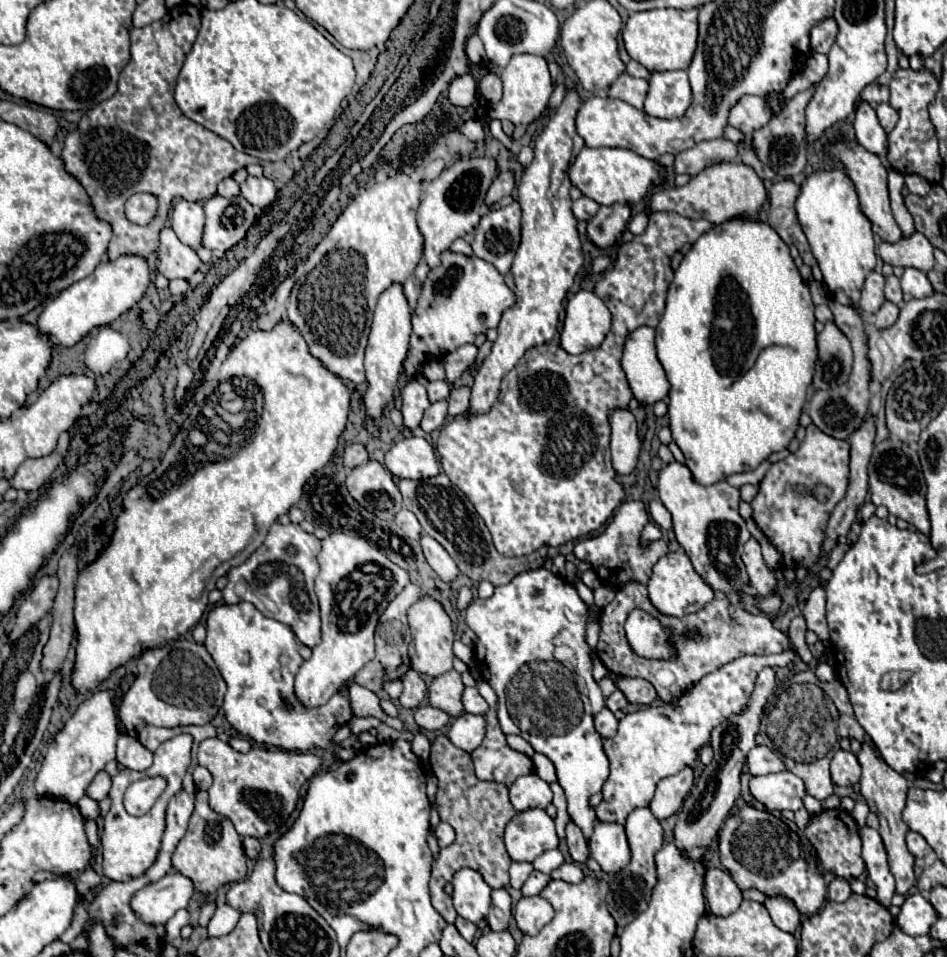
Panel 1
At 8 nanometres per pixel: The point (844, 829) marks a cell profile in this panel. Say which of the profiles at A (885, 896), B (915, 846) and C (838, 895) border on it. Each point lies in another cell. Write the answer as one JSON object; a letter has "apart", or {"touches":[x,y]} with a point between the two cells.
{"A":{"touches":[860,849]},"B":"apart","C":{"touches":[842,878]}}

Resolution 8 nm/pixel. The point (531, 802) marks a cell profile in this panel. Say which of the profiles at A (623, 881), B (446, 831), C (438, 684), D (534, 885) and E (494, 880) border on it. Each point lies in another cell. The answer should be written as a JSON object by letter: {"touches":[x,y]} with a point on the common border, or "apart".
{"A":"apart","B":"apart","C":"apart","D":"apart","E":{"touches":[511,801]}}

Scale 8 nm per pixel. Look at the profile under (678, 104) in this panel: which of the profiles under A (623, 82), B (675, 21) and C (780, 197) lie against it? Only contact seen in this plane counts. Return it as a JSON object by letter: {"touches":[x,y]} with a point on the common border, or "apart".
{"A":{"touches":[646,94]},"B":{"touches":[668,70]},"C":"apart"}

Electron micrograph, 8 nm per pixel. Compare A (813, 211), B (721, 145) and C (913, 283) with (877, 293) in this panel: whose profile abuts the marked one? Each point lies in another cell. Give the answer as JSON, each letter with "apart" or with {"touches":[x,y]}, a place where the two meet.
{"A":{"touches":[860,294]},"B":"apart","C":"apart"}

